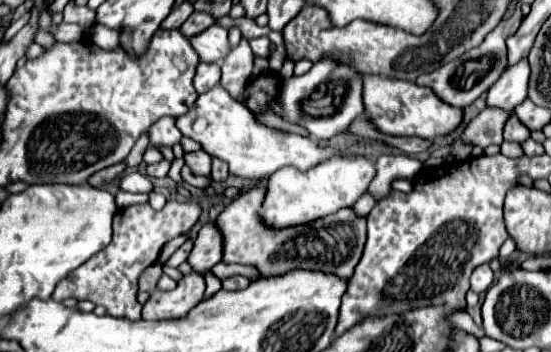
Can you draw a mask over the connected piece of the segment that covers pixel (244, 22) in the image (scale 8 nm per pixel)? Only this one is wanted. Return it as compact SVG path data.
M236 18L236 20L230 20L230 24L234 24L234 26L240 26L242 34L244 34L246 38L258 38L258 36L270 34L268 26L260 28L260 26L258 26L254 20L250 20L250 18Z

